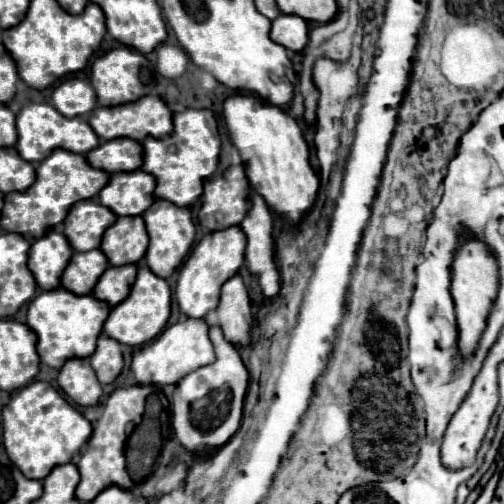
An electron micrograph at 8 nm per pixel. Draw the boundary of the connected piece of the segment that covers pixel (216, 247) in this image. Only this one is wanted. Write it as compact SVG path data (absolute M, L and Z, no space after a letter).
M230 226L224 230L208 232L198 246L192 250L184 266L180 268L178 284L176 284L176 300L182 314L190 318L204 318L210 310L214 310L220 302L220 286L232 278L240 266L244 264L244 248L246 248L246 234L240 226Z

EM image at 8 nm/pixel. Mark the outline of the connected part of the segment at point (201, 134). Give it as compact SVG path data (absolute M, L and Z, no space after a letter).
M184 110L174 114L174 132L166 138L148 136L144 142L142 170L156 178L154 194L178 206L192 206L204 190L204 180L218 168L220 136L214 114L210 110Z

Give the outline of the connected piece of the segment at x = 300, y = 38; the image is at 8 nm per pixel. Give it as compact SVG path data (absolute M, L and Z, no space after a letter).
M280 14L276 20L272 20L270 38L292 52L300 52L308 44L308 22L300 16Z

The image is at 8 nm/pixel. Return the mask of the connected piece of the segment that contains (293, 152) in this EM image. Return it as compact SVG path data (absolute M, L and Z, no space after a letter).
M230 96L224 102L224 118L232 144L246 164L246 176L252 190L258 192L288 224L298 224L306 216L306 210L314 206L320 182L310 168L308 146L296 120L278 106L266 104L256 96Z

